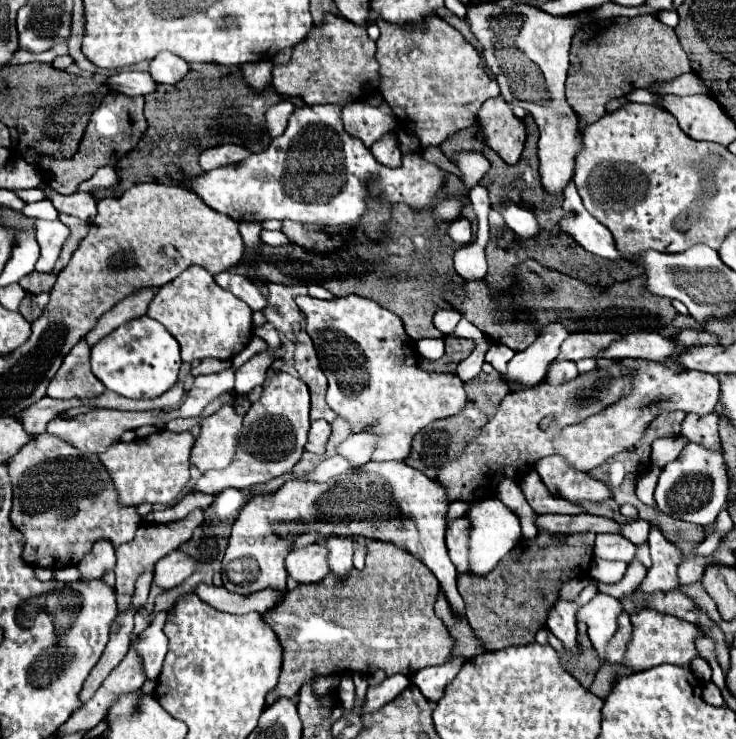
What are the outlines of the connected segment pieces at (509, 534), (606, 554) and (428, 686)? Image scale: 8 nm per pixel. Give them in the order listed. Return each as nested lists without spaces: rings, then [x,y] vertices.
[[[483,497],[481,501],[475,501],[471,511],[467,513],[467,517],[471,519],[471,537],[469,537],[471,573],[485,575],[519,543],[519,539],[521,539],[519,519],[497,497]]]
[[[600,533],[595,538],[593,556],[607,561],[629,563],[635,557],[635,545],[621,535]]]
[[[455,657],[453,661],[447,661],[445,665],[421,669],[417,673],[417,687],[421,689],[421,693],[427,699],[431,699],[431,701],[437,703],[443,697],[445,685],[455,679],[455,675],[459,673],[459,669],[461,669],[463,663],[465,663],[463,657]]]

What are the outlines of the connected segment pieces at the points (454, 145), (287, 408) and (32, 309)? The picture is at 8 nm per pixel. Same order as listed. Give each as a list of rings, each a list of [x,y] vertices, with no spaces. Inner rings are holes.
[[[465,127],[461,131],[457,131],[453,137],[449,137],[443,145],[441,145],[441,151],[443,155],[455,163],[455,153],[463,153],[463,151],[479,151],[483,153],[483,149],[487,149],[483,145],[483,139],[473,139],[473,127]]]
[[[276,372],[264,387],[263,395],[255,403],[251,403],[249,411],[245,413],[233,463],[221,471],[207,471],[203,477],[197,479],[193,491],[219,495],[223,489],[253,487],[291,471],[305,451],[303,447],[307,443],[309,425],[311,421],[307,385],[301,379],[291,377],[289,373]]]
[[[37,293],[37,295],[25,295],[25,299],[19,305],[19,313],[33,323],[37,317],[41,317],[41,313],[45,311],[45,305],[49,301],[49,293]]]

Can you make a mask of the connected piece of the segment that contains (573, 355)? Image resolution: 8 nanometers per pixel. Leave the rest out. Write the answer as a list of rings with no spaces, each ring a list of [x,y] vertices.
[[[573,333],[563,345],[557,361],[579,361],[585,357],[599,355],[605,351],[613,341],[621,339],[619,333]]]

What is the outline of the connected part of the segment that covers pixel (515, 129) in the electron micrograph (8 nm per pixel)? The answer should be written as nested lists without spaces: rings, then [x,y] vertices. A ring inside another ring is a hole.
[[[503,97],[487,99],[477,117],[487,137],[487,145],[497,151],[505,163],[517,163],[527,139],[527,131],[525,123],[513,115],[511,105]]]

